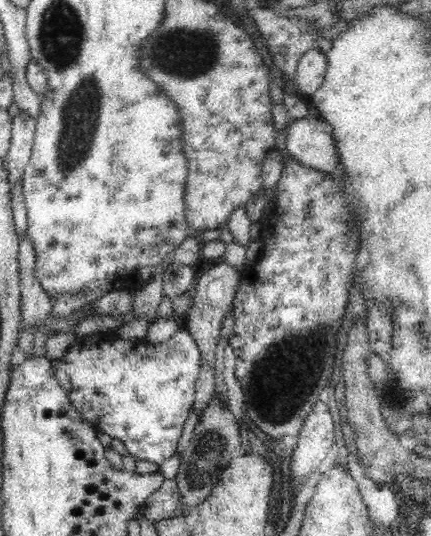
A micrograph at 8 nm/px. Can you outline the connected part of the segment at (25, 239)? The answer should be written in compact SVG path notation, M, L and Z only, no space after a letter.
M26 232L18 239L22 324L25 327L27 325L34 327L40 325L45 317L52 312L52 300L45 293L45 289L43 289L43 285L35 273L37 255L35 255L31 237Z

